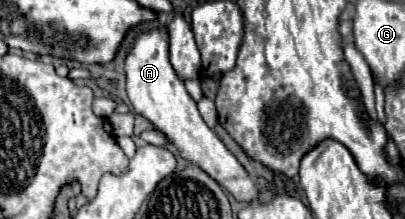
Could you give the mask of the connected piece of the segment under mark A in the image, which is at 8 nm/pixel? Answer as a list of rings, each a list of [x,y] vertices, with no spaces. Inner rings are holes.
[[[154,28],[138,32],[134,44],[124,60],[126,70],[126,90],[132,102],[134,114],[148,118],[158,130],[162,130],[168,140],[180,150],[180,154],[198,164],[206,174],[210,174],[220,186],[224,186],[236,200],[254,202],[258,200],[256,182],[248,176],[244,166],[234,158],[234,154],[222,144],[222,140],[208,128],[200,116],[196,102],[184,88],[184,82],[176,76],[170,64],[170,40],[166,28]]]

